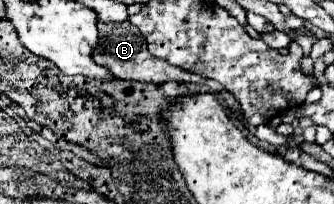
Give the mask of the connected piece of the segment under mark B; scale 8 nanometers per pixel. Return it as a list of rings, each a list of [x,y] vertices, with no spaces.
[[[100,22],[98,30],[100,30],[100,40],[98,40],[98,48],[94,50],[94,60],[100,66],[106,66],[116,78],[150,82],[150,84],[168,82],[166,64],[148,52],[146,40],[142,38],[142,34],[138,32],[136,26],[132,26],[130,22],[122,22],[122,24],[102,24]]]

